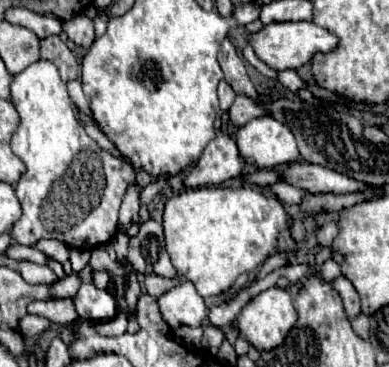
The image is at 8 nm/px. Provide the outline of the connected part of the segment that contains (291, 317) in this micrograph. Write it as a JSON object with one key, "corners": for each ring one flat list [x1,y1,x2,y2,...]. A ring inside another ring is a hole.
{"corners":[[268,288,264,292,260,292,258,296,254,296,240,312,240,316,236,318,236,324,242,332,242,336,256,348,256,350,272,350,278,344,282,344,282,340,286,338,288,330,294,326,296,322,296,310,292,304,292,298,288,294,288,290,282,288]]}

